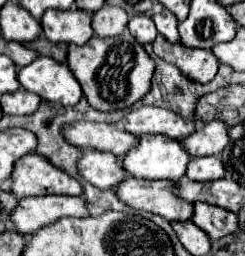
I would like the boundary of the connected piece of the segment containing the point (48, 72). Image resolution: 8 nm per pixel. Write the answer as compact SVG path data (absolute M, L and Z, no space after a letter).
M38 57L30 65L18 71L18 81L24 89L34 91L46 101L76 105L82 99L82 89L68 65L54 61L52 57Z

